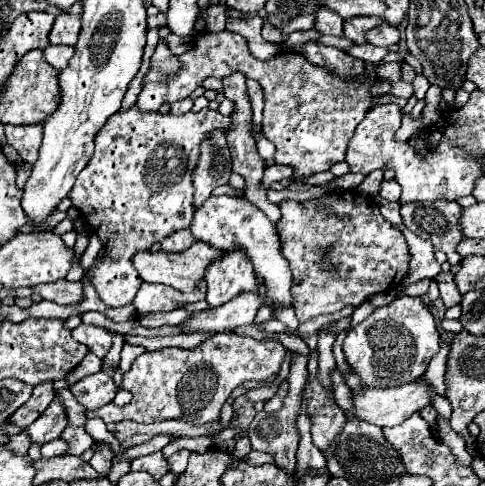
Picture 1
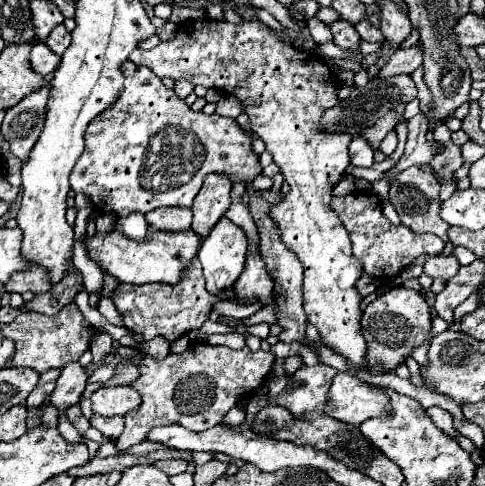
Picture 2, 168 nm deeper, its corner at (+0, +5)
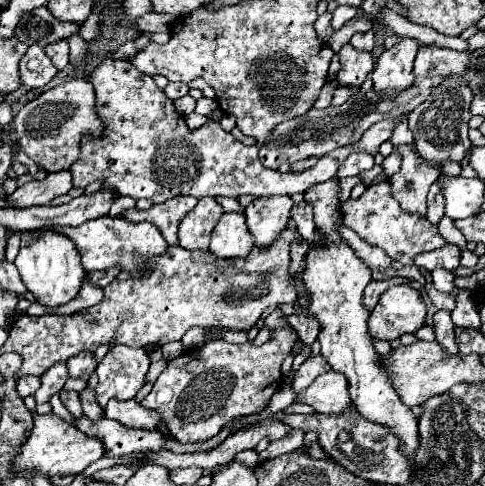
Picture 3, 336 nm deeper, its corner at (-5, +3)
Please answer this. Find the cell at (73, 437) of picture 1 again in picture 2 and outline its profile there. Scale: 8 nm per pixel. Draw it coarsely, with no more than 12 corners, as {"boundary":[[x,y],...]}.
{"boundary":[[80,405],[66,411],[68,421],[78,429],[80,435],[86,433],[90,421],[82,415]]}

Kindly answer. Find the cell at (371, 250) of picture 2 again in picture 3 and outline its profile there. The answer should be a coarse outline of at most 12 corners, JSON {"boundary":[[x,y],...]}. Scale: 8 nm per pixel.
{"boundary":[[387,181],[341,207],[343,223],[391,259],[445,245],[425,217],[401,211]]}

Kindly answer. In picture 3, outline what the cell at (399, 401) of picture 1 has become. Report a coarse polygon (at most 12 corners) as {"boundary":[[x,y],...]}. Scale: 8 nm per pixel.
{"boundary":[[343,373],[319,375],[297,401],[323,415],[351,407]]}

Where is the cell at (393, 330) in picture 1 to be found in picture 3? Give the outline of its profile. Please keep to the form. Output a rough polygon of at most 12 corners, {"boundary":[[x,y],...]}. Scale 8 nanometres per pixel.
{"boundary":[[409,285],[389,287],[369,315],[369,333],[393,341],[425,325]]}

